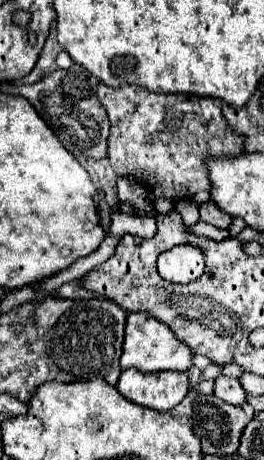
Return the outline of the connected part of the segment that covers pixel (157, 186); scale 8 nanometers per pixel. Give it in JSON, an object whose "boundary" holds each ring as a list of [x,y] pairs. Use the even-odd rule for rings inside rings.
{"boundary":[[[99,84],[97,96],[111,120],[109,162],[113,170],[119,176],[133,176],[139,182],[147,182],[155,196],[179,200],[199,190],[209,190],[203,158],[243,152],[243,136],[227,128],[221,114],[223,102],[215,98],[195,100],[195,112],[187,116],[187,112],[177,110],[177,104],[183,102],[183,94],[153,94],[139,86],[109,88]],[[201,112],[211,112],[209,124],[205,124],[207,120]]]}

